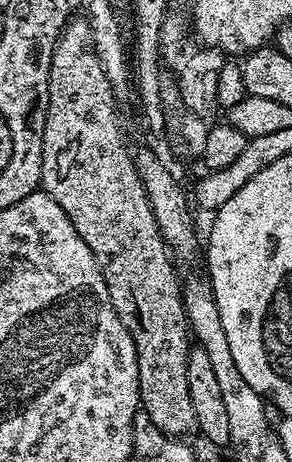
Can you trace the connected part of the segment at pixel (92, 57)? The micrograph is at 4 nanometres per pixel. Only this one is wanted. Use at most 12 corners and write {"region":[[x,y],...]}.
{"region":[[86,18],[59,36],[41,187],[137,353],[141,410],[196,430],[181,278]]}

